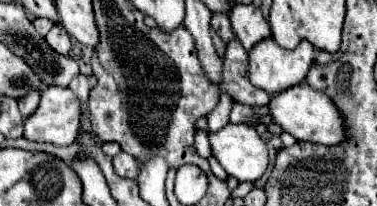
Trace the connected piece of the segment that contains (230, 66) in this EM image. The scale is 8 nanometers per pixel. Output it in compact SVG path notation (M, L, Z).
M230 40L226 44L226 54L220 58L222 60L222 90L240 104L246 106L266 106L270 96L252 86L248 80L248 52L242 48L240 40Z

